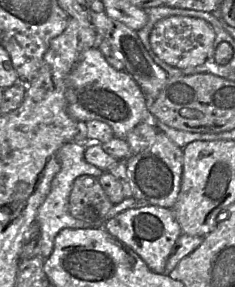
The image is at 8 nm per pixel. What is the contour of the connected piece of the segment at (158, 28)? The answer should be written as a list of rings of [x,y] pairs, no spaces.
[[[169,16],[157,21],[149,35],[151,50],[166,64],[184,69],[202,65],[211,50],[215,33],[211,25],[201,18]]]

